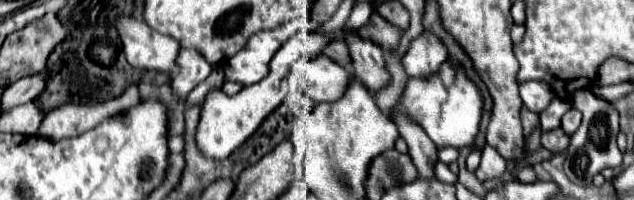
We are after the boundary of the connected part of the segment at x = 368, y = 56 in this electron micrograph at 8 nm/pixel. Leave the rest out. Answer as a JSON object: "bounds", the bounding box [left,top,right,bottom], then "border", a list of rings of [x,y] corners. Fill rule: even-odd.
{"bounds":[345,33,391,95],"border":[[[349,33],[345,41],[349,45],[349,53],[353,59],[355,79],[361,81],[371,95],[377,95],[391,81],[383,49],[377,49],[377,45],[369,45],[369,41],[357,41],[355,33]]]}

